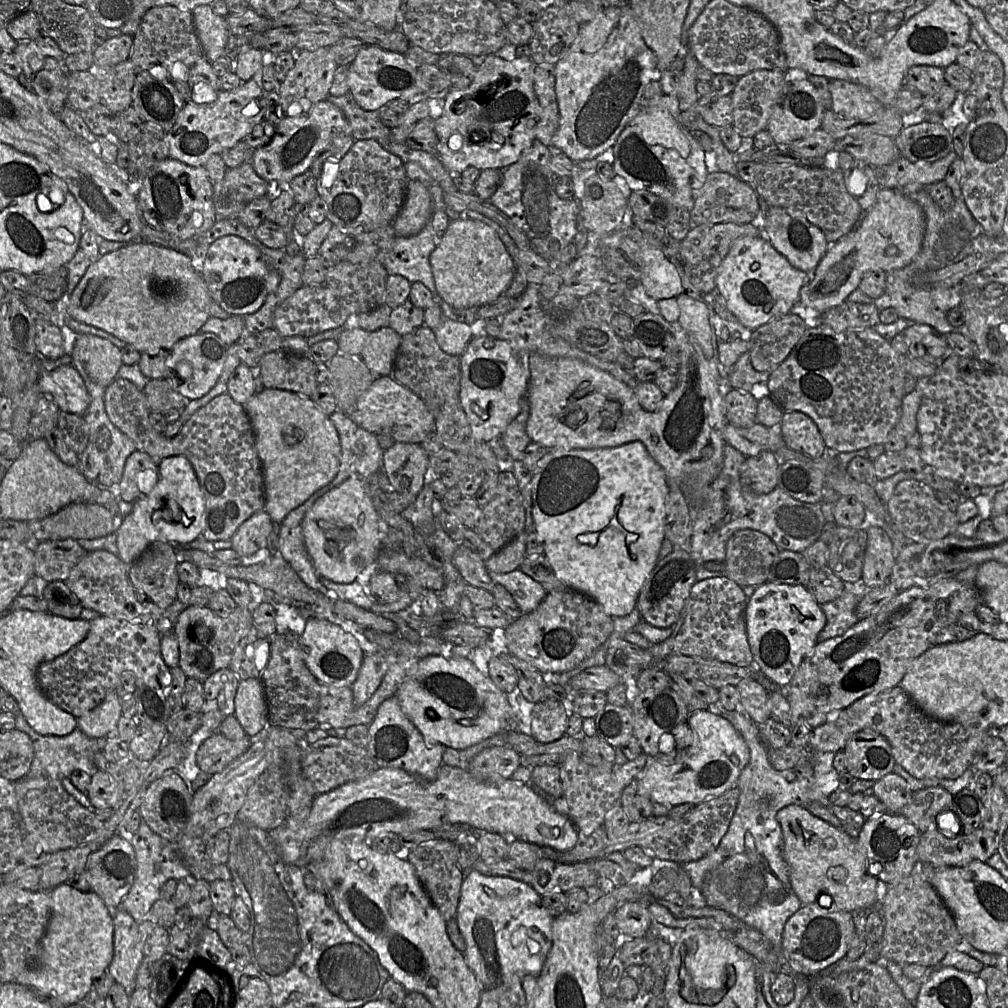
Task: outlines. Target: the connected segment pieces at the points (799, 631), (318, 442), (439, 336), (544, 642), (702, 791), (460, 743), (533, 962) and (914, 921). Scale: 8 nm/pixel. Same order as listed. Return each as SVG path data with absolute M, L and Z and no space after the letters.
M765 582L755 588L745 609L747 641L753 665L778 689L785 689L804 658L817 644L826 617L805 586Z
M265 388L262 392L255 393L244 408L252 425L255 446L263 470L264 510L274 523L280 524L289 512L302 505L337 475L341 459L339 435L330 417L325 415L311 398L292 391Z
M444 319L434 332L439 347L446 354L461 356L472 339L472 324Z
M566 589L546 595L533 612L512 620L504 630L509 651L544 675L559 675L578 667L613 631L613 618L594 600Z
M707 709L697 710L689 714L687 722L692 736L691 744L686 749L673 748L669 753L649 758L647 766L639 775L641 794L646 795L653 803L675 807L686 803L698 805L706 800L715 799L736 786L742 770L749 762L750 752L745 740L722 716L712 714Z
M429 655L418 662L417 666L398 686L395 696L405 715L423 735L429 745L441 744L462 750L488 739L511 725L511 707L505 692L484 676L467 658L444 658Z
M470 869L462 881L456 919L466 943L466 963L483 988L503 985L511 977L540 973L552 945L554 916L531 885Z
M914 869L909 876L887 885L887 893L880 904L884 917L881 958L900 965L908 963L936 967L948 952L957 950L963 940L951 912L934 887L919 874L914 874Z

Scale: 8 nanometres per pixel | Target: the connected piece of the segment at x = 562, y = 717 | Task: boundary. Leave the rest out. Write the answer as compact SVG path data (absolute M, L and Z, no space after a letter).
M547 699L535 704L531 718L531 736L538 743L551 743L566 735L570 712L567 704Z

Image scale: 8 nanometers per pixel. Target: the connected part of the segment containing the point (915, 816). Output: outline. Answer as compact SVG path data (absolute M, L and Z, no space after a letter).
M929 787L914 791L911 800L900 810L899 814L911 821L920 831L937 830L938 817L946 811L954 811L953 795L941 787Z

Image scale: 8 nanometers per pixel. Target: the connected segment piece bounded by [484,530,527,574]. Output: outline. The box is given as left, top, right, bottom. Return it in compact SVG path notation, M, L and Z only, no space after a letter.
M525 530L484 562L486 570L505 574L519 569L526 557L526 541L527 531Z

